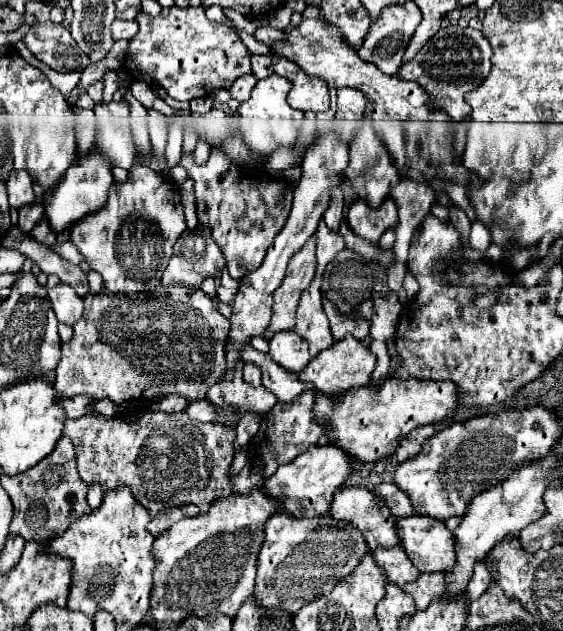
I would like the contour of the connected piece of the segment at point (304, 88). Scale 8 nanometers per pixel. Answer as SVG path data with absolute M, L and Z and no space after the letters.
M272 57L274 63L274 73L280 77L286 77L292 83L292 89L288 93L288 103L290 107L298 111L328 111L330 107L330 95L326 83L322 79L314 79L306 75L294 61L282 59L282 57Z

